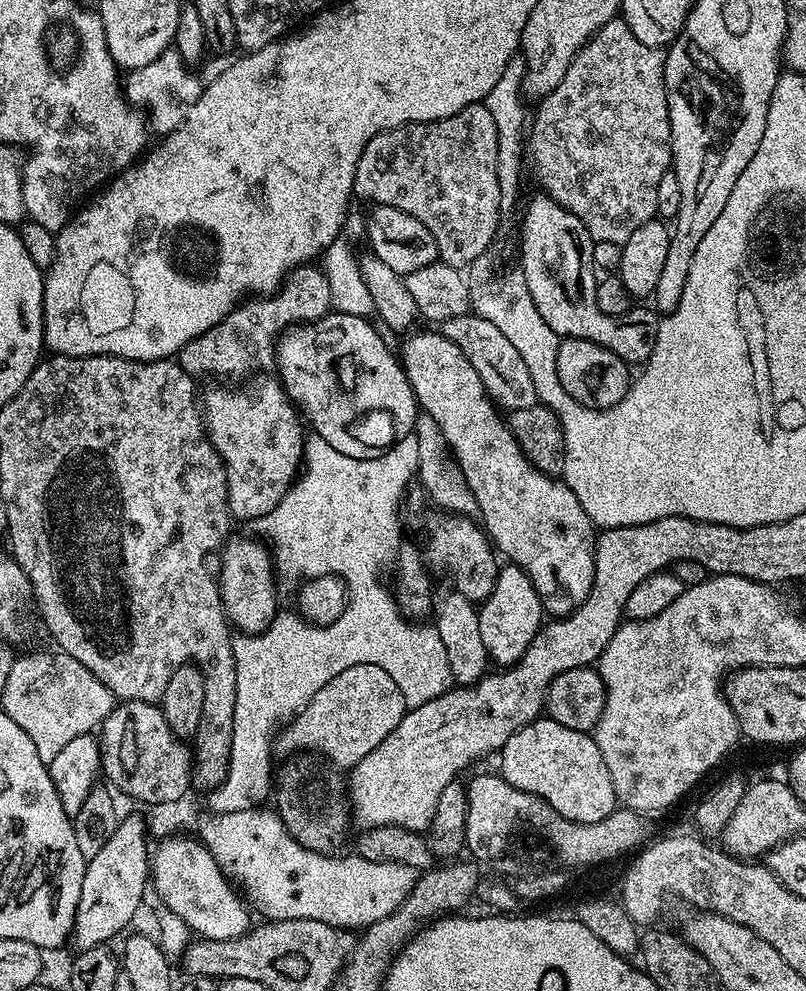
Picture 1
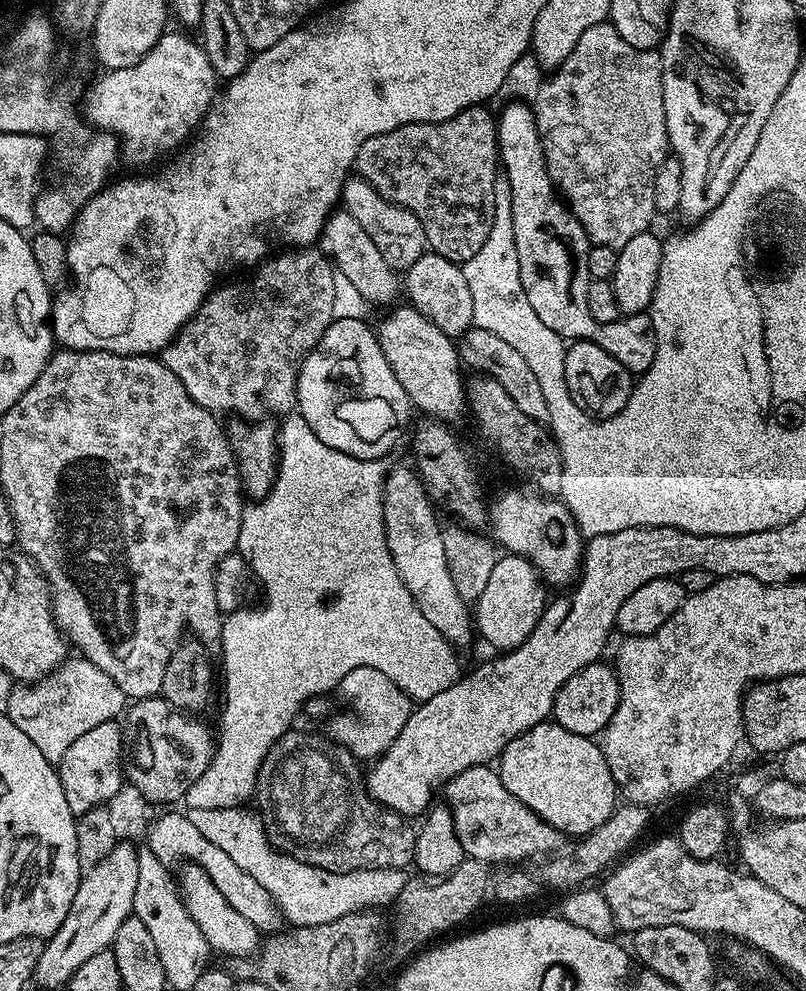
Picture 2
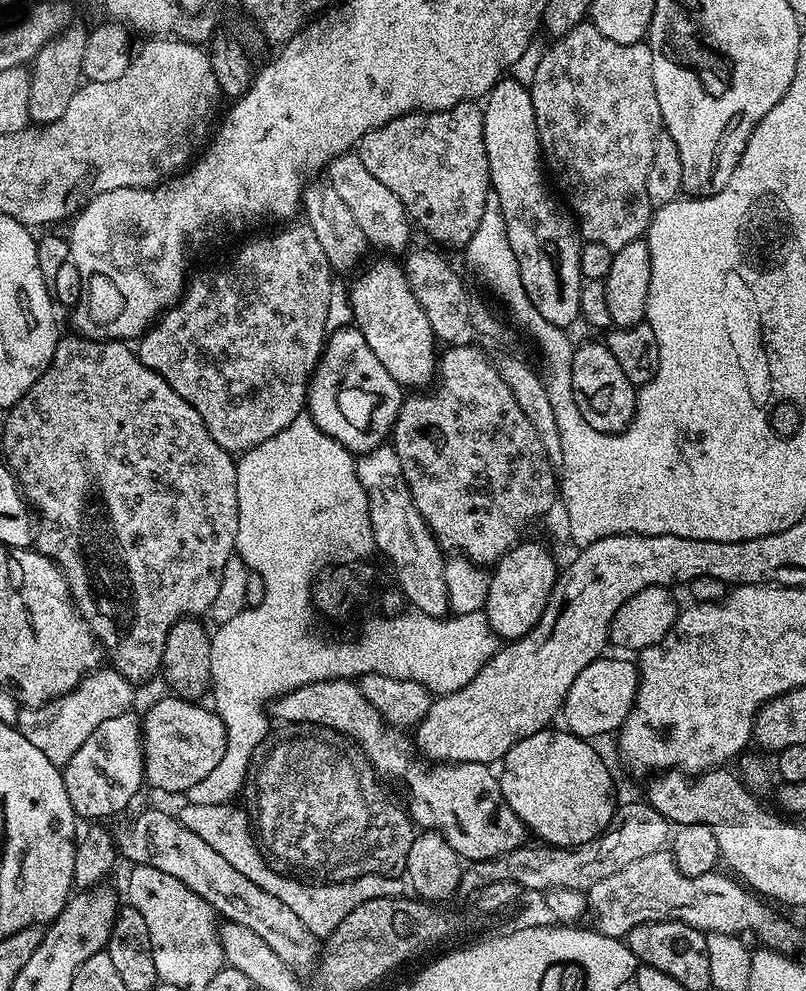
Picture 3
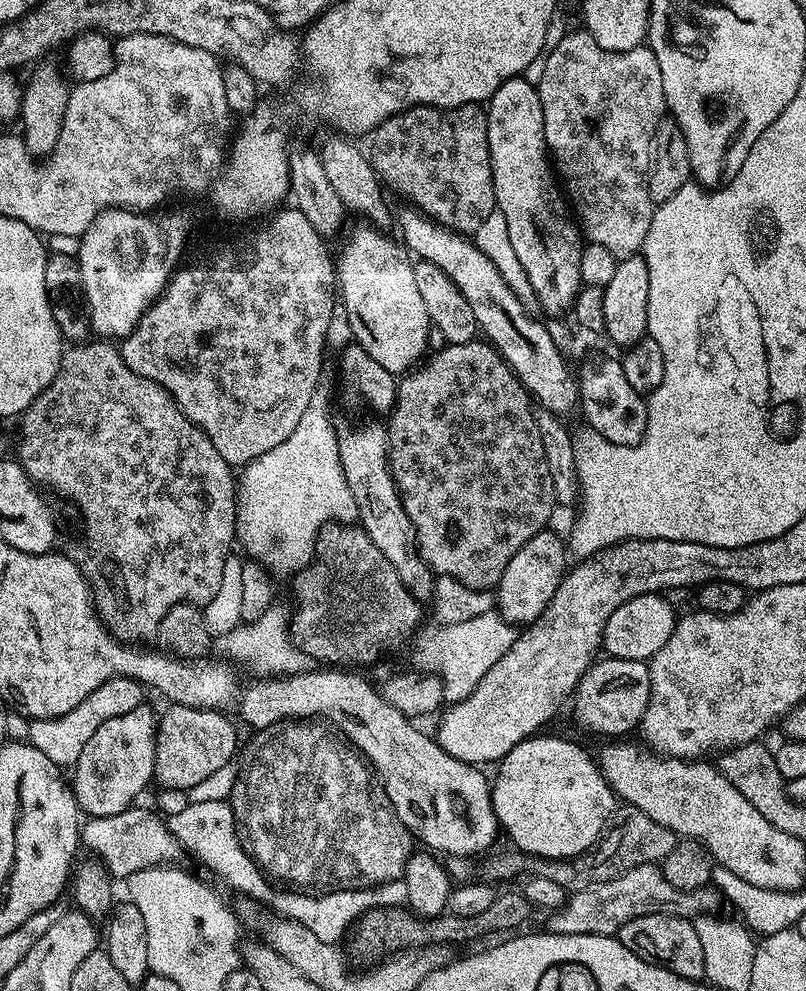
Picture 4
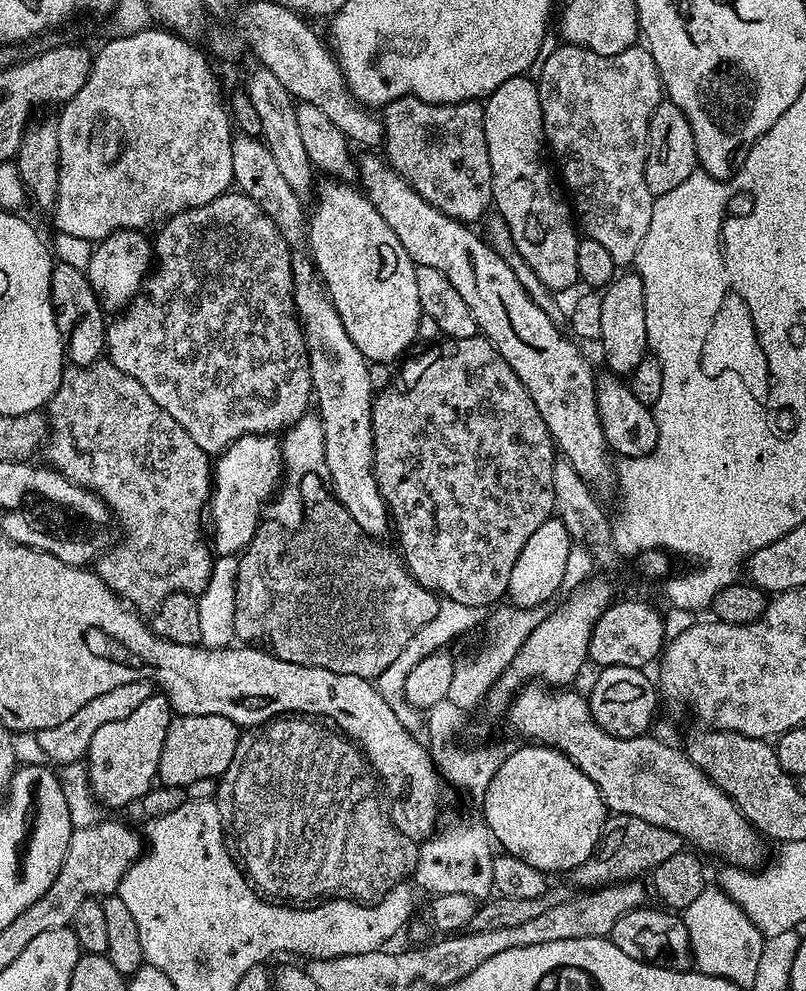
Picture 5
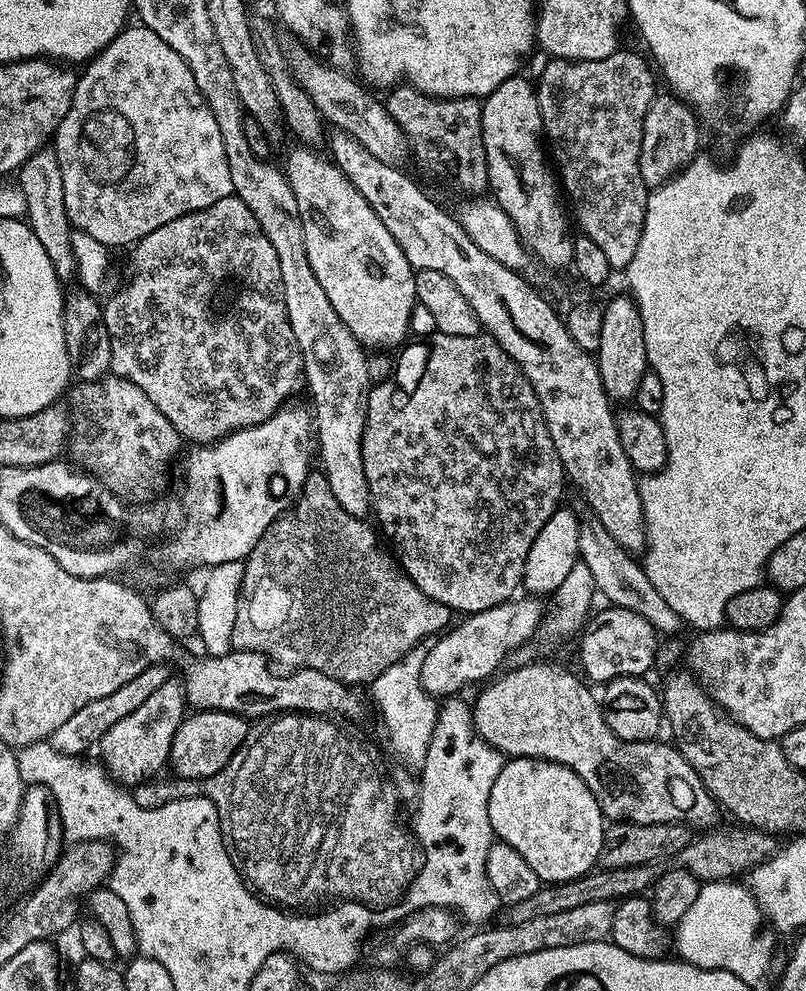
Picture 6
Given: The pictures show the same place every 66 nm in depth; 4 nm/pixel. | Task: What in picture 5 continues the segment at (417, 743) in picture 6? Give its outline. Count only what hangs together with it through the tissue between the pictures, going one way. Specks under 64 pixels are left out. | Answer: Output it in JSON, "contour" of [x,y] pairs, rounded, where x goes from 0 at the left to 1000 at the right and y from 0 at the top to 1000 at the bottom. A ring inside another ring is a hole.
{"contour":[[[550,602],[545,609],[543,620],[538,622],[537,627],[531,628],[529,632],[524,632],[524,635],[519,636],[517,640],[514,640],[514,643],[509,644],[507,650],[494,660],[494,663],[489,664],[484,672],[468,683],[467,691],[470,698],[478,704],[479,708],[483,709],[484,714],[489,716],[489,720],[493,721],[494,727],[507,738],[517,738],[516,735],[520,731],[522,734],[524,731],[522,717],[512,713],[502,704],[502,690],[509,677],[515,672],[519,672],[525,664],[532,663],[538,658],[550,657],[566,644],[586,637],[593,631],[597,633],[604,627],[604,623],[604,614],[579,612],[573,609],[573,607],[565,607],[562,604]]]}

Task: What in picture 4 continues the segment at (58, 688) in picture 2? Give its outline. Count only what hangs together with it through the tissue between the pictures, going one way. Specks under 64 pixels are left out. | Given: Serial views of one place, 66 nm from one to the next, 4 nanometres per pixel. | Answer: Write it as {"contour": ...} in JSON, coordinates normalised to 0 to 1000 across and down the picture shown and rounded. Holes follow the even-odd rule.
{"contour":[[[150,682],[141,684],[136,688],[122,692],[122,696],[117,696],[117,700],[112,700],[112,704],[102,704],[102,708],[97,708],[97,712],[92,712],[92,716],[87,716],[87,720],[77,720],[66,727],[38,728],[33,750],[52,757],[52,761],[57,761],[57,765],[62,765],[62,769],[67,769],[71,775],[83,776],[97,769],[97,761],[102,761],[107,749],[112,749],[117,737],[122,737],[122,733],[127,733],[127,729],[136,729],[136,725],[161,720],[161,716],[166,716],[166,712],[180,709],[181,702],[179,701],[181,701],[181,695],[171,687]]]}

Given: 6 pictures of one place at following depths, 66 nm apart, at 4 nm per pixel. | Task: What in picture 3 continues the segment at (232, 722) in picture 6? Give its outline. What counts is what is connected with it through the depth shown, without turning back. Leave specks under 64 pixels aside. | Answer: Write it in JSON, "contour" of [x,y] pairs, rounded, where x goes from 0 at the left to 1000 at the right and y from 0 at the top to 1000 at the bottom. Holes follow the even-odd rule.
{"contour":[[[207,700],[194,706],[176,723],[176,750],[179,753],[179,786],[186,792],[200,795],[203,799],[223,799],[232,801],[236,793],[251,789],[280,758],[280,733],[275,733],[275,725],[262,713],[252,714],[252,709],[227,706],[217,700]]]}

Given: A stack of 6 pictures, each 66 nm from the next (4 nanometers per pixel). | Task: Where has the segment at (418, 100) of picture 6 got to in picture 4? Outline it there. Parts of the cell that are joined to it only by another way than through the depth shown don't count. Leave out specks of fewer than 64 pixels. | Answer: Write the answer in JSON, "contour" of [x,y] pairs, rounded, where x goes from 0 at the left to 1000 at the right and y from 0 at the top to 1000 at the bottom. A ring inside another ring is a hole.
{"contour":[[[574,105],[567,109],[537,109],[535,107],[505,109],[502,113],[495,113],[484,119],[479,119],[479,123],[474,123],[469,126],[465,133],[460,134],[459,141],[462,141],[462,153],[459,149],[462,171],[471,179],[473,183],[483,191],[486,189],[489,193],[498,194],[506,201],[502,203],[510,209],[521,211],[527,218],[532,218],[535,222],[541,223],[542,226],[547,226],[551,230],[557,230],[558,233],[572,236],[588,236],[593,232],[593,228],[598,228],[598,224],[603,224],[603,220],[608,220],[608,216],[617,213],[610,164],[608,163],[608,147],[605,146],[605,114],[597,106]]]}

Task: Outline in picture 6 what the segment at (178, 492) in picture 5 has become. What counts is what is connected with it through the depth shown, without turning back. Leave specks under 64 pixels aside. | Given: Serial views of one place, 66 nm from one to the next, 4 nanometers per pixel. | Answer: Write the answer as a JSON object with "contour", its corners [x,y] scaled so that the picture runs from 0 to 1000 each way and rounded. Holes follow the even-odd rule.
{"contour":[[[135,377],[125,383],[105,383],[93,390],[94,393],[88,393],[87,407],[88,463],[144,501],[175,506],[181,494],[192,494],[191,487],[200,484],[208,467],[217,462],[226,449],[223,436],[216,434],[211,422],[171,390],[149,379]]]}

